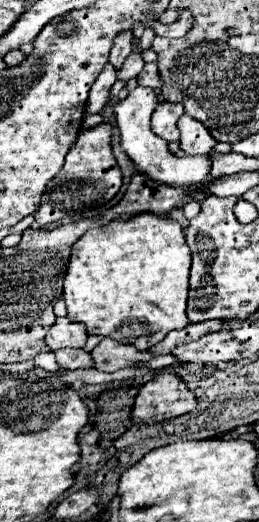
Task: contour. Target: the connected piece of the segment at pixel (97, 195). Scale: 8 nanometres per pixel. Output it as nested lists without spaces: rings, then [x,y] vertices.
[[[98,124],[94,128],[84,128],[78,132],[76,142],[66,154],[62,170],[54,176],[52,188],[42,194],[38,204],[38,212],[34,212],[34,220],[40,226],[62,218],[80,218],[92,208],[104,206],[110,202],[122,186],[120,168],[110,150],[110,124]]]

